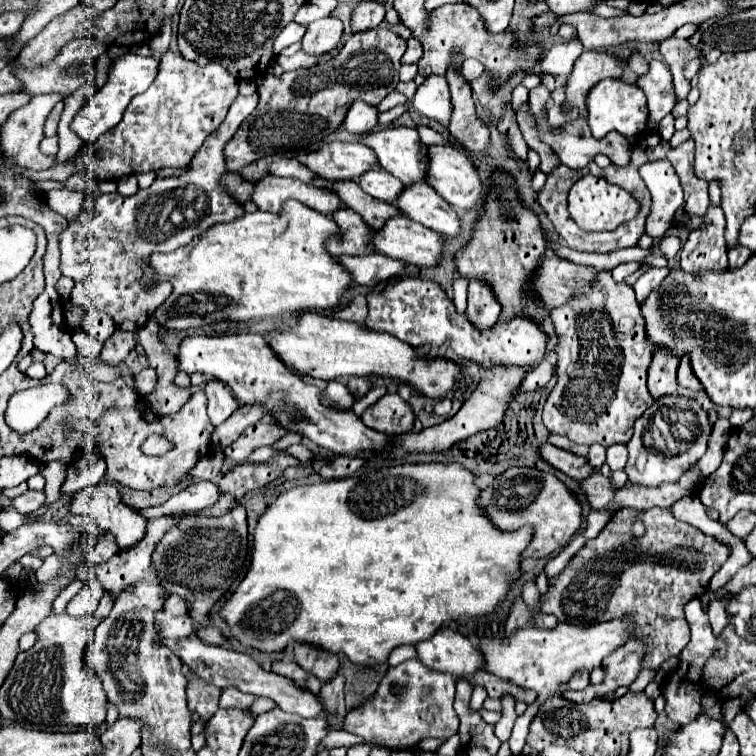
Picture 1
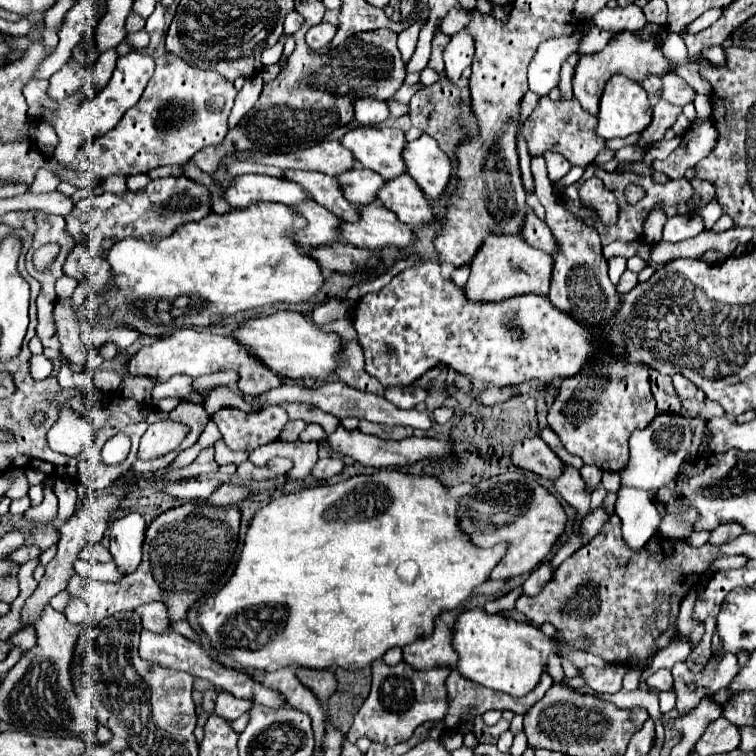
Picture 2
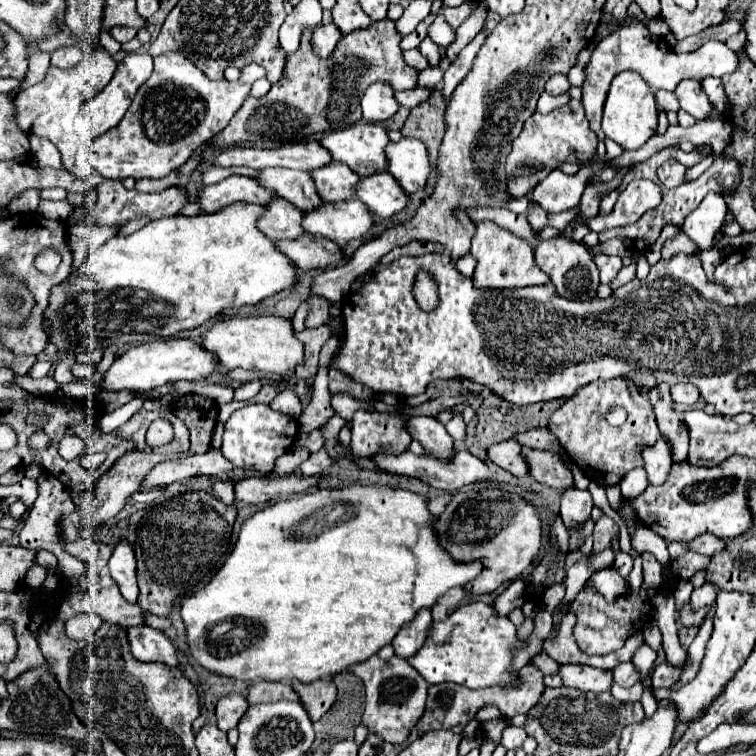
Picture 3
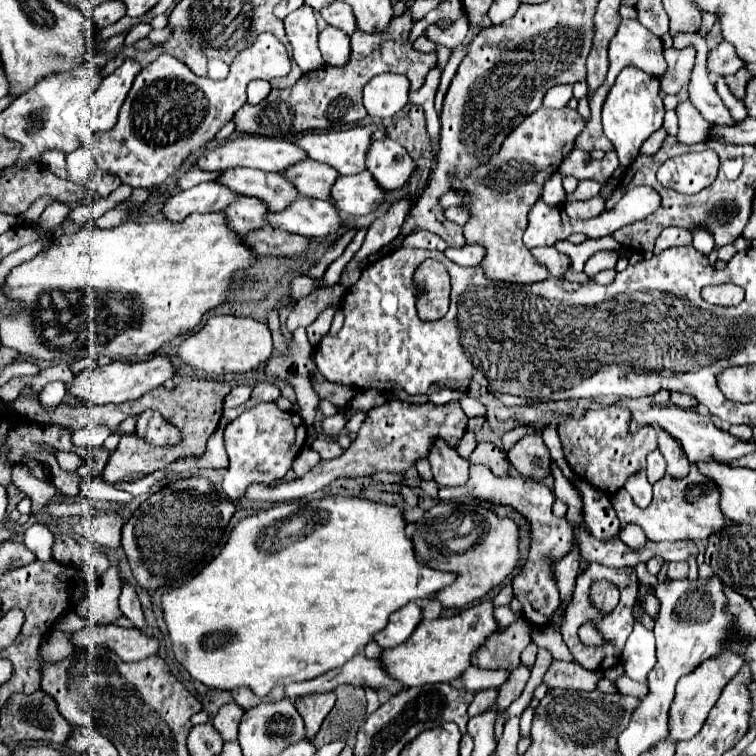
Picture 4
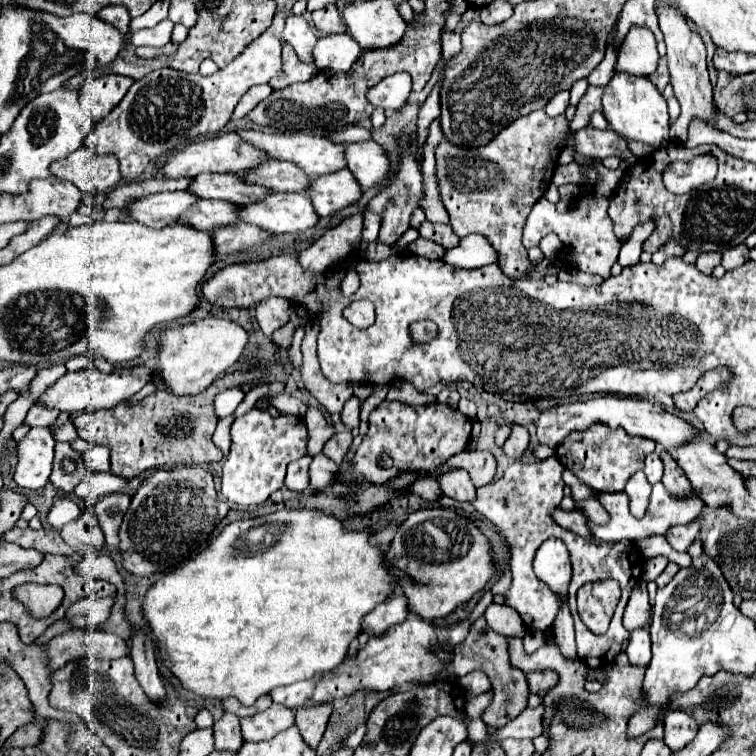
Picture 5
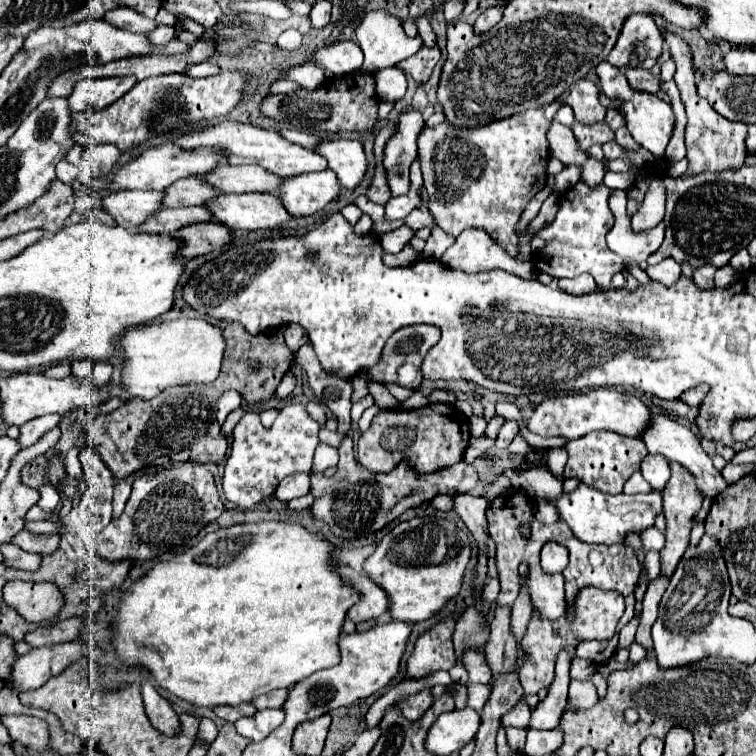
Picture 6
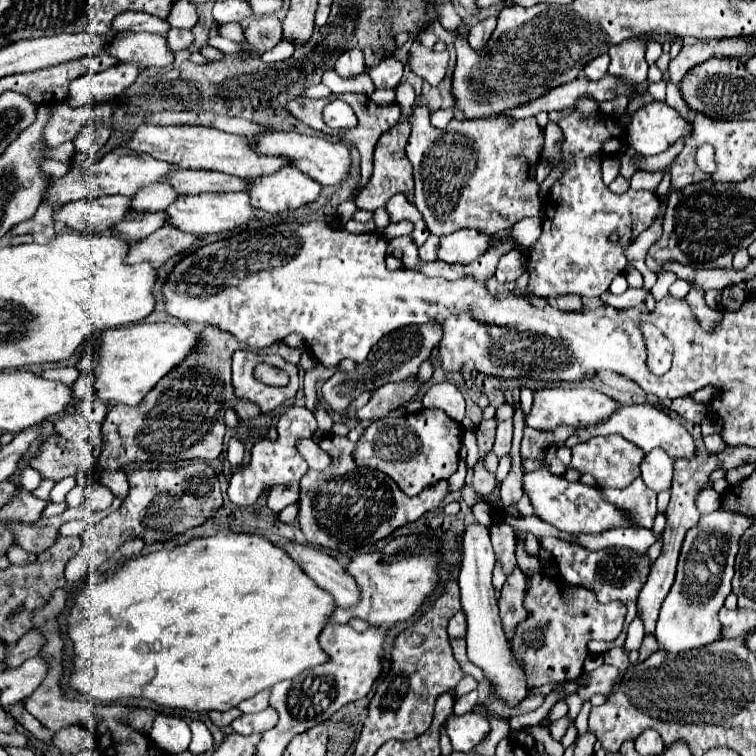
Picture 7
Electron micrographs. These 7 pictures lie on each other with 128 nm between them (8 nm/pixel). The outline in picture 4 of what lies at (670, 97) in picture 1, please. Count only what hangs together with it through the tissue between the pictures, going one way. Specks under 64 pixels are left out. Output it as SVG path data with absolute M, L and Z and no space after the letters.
M680 33L673 38L673 46L678 49L684 48L684 41L696 48L696 59L692 78L688 84L688 100L692 106L702 114L704 120L712 124L734 124L736 120L730 116L726 106L722 104L720 96L714 90L712 78L708 78L706 72L706 59L709 52L705 38L692 33Z

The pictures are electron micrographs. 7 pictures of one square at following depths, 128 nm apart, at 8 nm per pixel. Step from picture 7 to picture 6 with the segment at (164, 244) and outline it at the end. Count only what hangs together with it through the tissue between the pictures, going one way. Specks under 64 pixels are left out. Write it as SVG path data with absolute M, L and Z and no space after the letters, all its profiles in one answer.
M220 222L190 224L190 226L180 228L174 236L184 240L184 248L180 250L180 256L186 260L192 260L194 256L210 254L210 252L218 250L220 246L230 244L234 240L232 230Z

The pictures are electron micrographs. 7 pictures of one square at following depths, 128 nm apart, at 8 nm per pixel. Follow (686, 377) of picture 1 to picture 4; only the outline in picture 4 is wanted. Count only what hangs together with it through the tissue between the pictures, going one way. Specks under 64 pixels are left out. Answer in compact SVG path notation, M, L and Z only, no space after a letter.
M672 392L670 402L674 406L680 406L680 408L694 408L696 406L696 400L692 396L688 396L688 394L682 394L682 392Z

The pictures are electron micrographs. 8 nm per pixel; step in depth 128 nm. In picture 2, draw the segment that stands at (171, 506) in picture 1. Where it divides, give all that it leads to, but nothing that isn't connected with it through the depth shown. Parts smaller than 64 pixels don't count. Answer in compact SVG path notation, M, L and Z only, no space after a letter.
M222 484L222 486L218 486L218 488L206 498L206 502L220 508L220 506L236 504L238 500L244 500L244 498L248 498L248 496L250 496L250 492L248 492L248 488L244 488L242 484L240 484L240 486L236 486L236 484Z

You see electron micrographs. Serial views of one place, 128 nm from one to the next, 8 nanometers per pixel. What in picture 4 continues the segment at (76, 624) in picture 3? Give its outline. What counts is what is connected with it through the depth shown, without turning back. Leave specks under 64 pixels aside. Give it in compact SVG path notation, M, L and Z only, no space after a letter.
M52 630L46 642L42 644L42 660L44 662L58 662L66 658L74 650L72 644L72 632L62 632L62 630Z

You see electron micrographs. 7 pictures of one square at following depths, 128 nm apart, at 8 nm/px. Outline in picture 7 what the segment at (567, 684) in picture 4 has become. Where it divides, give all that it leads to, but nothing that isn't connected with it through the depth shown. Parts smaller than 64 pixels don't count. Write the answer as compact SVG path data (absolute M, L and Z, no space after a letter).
M520 542L516 548L516 556L520 570L532 576L530 590L524 598L528 618L520 622L520 628L516 630L512 642L512 652L524 666L526 682L528 686L544 686L574 680L583 672L584 660L589 653L588 642L614 640L622 630L626 608L620 600L602 604L594 592L568 586L568 582L560 576L556 564L540 564L538 556L528 556L522 550Z

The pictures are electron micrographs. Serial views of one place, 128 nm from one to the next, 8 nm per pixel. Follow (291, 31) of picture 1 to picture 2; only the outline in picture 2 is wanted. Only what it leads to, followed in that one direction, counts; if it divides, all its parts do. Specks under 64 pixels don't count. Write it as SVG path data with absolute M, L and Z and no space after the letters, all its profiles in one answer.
M282 34L282 38L280 38L272 48L266 48L266 50L262 52L262 64L264 64L264 66L268 66L268 64L276 64L276 62L280 60L286 40L288 40L288 34Z

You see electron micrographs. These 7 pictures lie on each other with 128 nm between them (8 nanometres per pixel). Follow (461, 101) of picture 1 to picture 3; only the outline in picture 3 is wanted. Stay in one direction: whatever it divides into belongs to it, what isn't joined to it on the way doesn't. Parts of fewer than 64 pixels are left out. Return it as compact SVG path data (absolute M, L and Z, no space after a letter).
M480 2L478 10L460 28L456 28L456 40L446 50L446 56L448 56L450 62L454 62L458 58L458 54L460 54L460 50L480 32L480 28L484 24L484 18L486 18L486 6Z

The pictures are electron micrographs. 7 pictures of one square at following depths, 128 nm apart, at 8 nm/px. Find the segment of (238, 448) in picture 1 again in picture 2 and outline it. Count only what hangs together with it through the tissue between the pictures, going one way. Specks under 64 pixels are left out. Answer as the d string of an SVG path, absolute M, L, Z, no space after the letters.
M290 420L290 422L284 426L284 430L280 432L278 440L282 440L282 442L298 440L298 434L304 430L304 426L306 426L306 422L304 422L304 420Z

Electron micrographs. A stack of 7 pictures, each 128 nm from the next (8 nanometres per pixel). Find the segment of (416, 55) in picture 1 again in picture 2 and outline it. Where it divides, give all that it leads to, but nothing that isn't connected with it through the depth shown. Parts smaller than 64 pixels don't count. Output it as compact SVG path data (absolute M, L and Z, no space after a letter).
M414 22L412 26L408 26L404 32L398 34L398 48L402 52L402 60L408 62L412 58L412 54L416 52L416 42L418 42L418 32L422 28L424 22Z

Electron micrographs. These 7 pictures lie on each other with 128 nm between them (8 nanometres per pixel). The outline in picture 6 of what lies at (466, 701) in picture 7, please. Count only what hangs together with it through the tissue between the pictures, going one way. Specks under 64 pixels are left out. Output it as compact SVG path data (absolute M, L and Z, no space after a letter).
M496 678L490 680L488 684L470 684L468 686L468 706L474 708L476 712L482 712L482 708L486 706L486 702L492 694L494 684L496 684Z

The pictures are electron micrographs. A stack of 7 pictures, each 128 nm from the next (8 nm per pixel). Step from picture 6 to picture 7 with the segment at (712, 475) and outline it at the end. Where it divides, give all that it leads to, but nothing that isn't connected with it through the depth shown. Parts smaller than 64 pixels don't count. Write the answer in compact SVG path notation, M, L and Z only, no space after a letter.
M640 404L640 406L622 406L614 412L614 416L610 416L608 420L604 420L604 424L600 424L600 428L586 428L592 436L606 436L606 434L622 434L626 440L630 440L632 444L640 446L644 452L654 450L656 446L660 446L670 458L686 458L692 460L696 456L696 446L694 446L694 438L692 434L674 418L670 418L668 414L664 414L658 408L650 408L648 404Z

